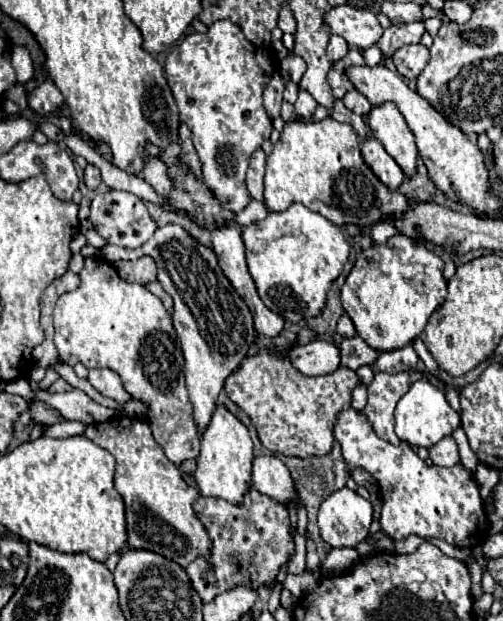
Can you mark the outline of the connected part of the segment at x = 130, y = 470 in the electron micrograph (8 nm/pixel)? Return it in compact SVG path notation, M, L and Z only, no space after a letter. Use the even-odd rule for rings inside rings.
M118 416L114 422L90 424L84 432L94 444L102 446L116 458L114 486L126 504L126 532L128 548L148 550L188 566L200 554L208 556L208 534L192 510L198 492L182 480L182 472L164 458L160 444L152 438L150 426L144 420Z

